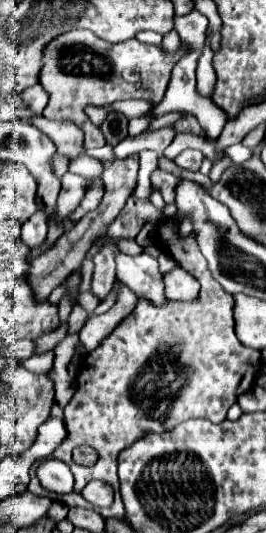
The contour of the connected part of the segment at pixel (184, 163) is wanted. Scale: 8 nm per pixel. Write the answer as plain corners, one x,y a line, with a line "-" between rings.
186,149
174,161
178,163
178,167
184,167
184,169
196,173
200,169
202,159
204,159
204,153
202,151
198,151
198,149

